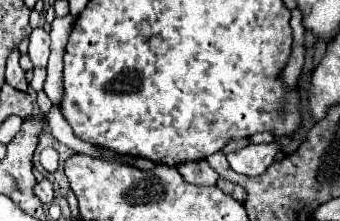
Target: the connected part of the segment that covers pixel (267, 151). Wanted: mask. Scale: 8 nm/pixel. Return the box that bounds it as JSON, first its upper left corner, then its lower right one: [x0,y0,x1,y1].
[227,143,279,175]

